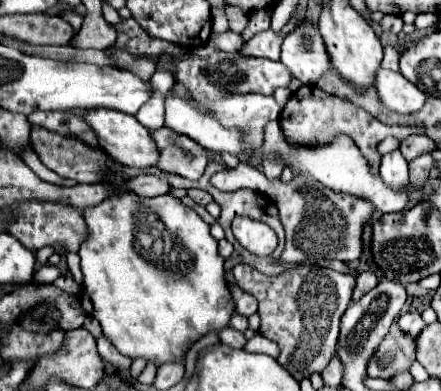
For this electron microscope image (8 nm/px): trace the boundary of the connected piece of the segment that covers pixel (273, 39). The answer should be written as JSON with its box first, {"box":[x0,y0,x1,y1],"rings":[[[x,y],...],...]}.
{"box":[241,16,303,60],"rings":[[[293,16],[281,32],[273,32],[273,30],[265,30],[265,32],[259,32],[255,34],[249,42],[243,44],[241,48],[241,54],[245,56],[263,56],[263,58],[269,58],[269,60],[279,60],[279,52],[281,52],[281,44],[285,40],[285,36],[299,28],[299,24],[303,22],[301,16]]]}

